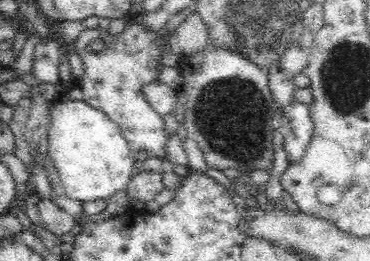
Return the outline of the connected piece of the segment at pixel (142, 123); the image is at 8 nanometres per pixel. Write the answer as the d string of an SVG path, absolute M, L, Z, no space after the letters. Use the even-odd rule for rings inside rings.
M176 18L170 24L159 25L159 29L147 29L147 25L127 26L127 31L117 39L109 37L98 28L81 31L70 43L69 50L85 62L85 73L76 84L75 94L89 105L105 112L121 130L127 140L131 157L146 160L150 157L164 159L166 135L163 118L150 106L143 94L143 87L158 80L155 73L163 69L163 53L171 49L171 33L175 33ZM94 42L101 42L101 51L88 49Z

